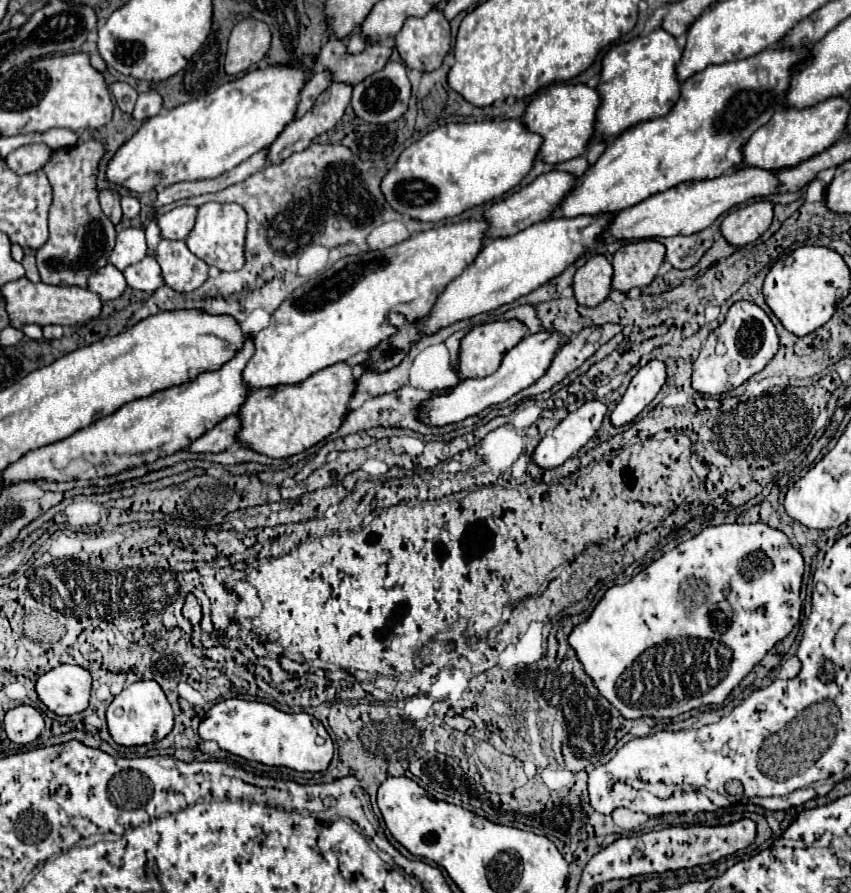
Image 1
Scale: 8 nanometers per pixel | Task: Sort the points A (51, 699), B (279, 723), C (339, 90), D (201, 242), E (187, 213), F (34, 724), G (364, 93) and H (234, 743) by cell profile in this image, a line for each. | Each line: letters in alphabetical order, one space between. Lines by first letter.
A
B H
C
D
E
F
G

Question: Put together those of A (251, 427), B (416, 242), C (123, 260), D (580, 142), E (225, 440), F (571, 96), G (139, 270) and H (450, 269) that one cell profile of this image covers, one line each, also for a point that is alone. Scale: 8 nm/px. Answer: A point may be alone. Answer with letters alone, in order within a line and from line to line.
A
B H
C
D F
E
G

